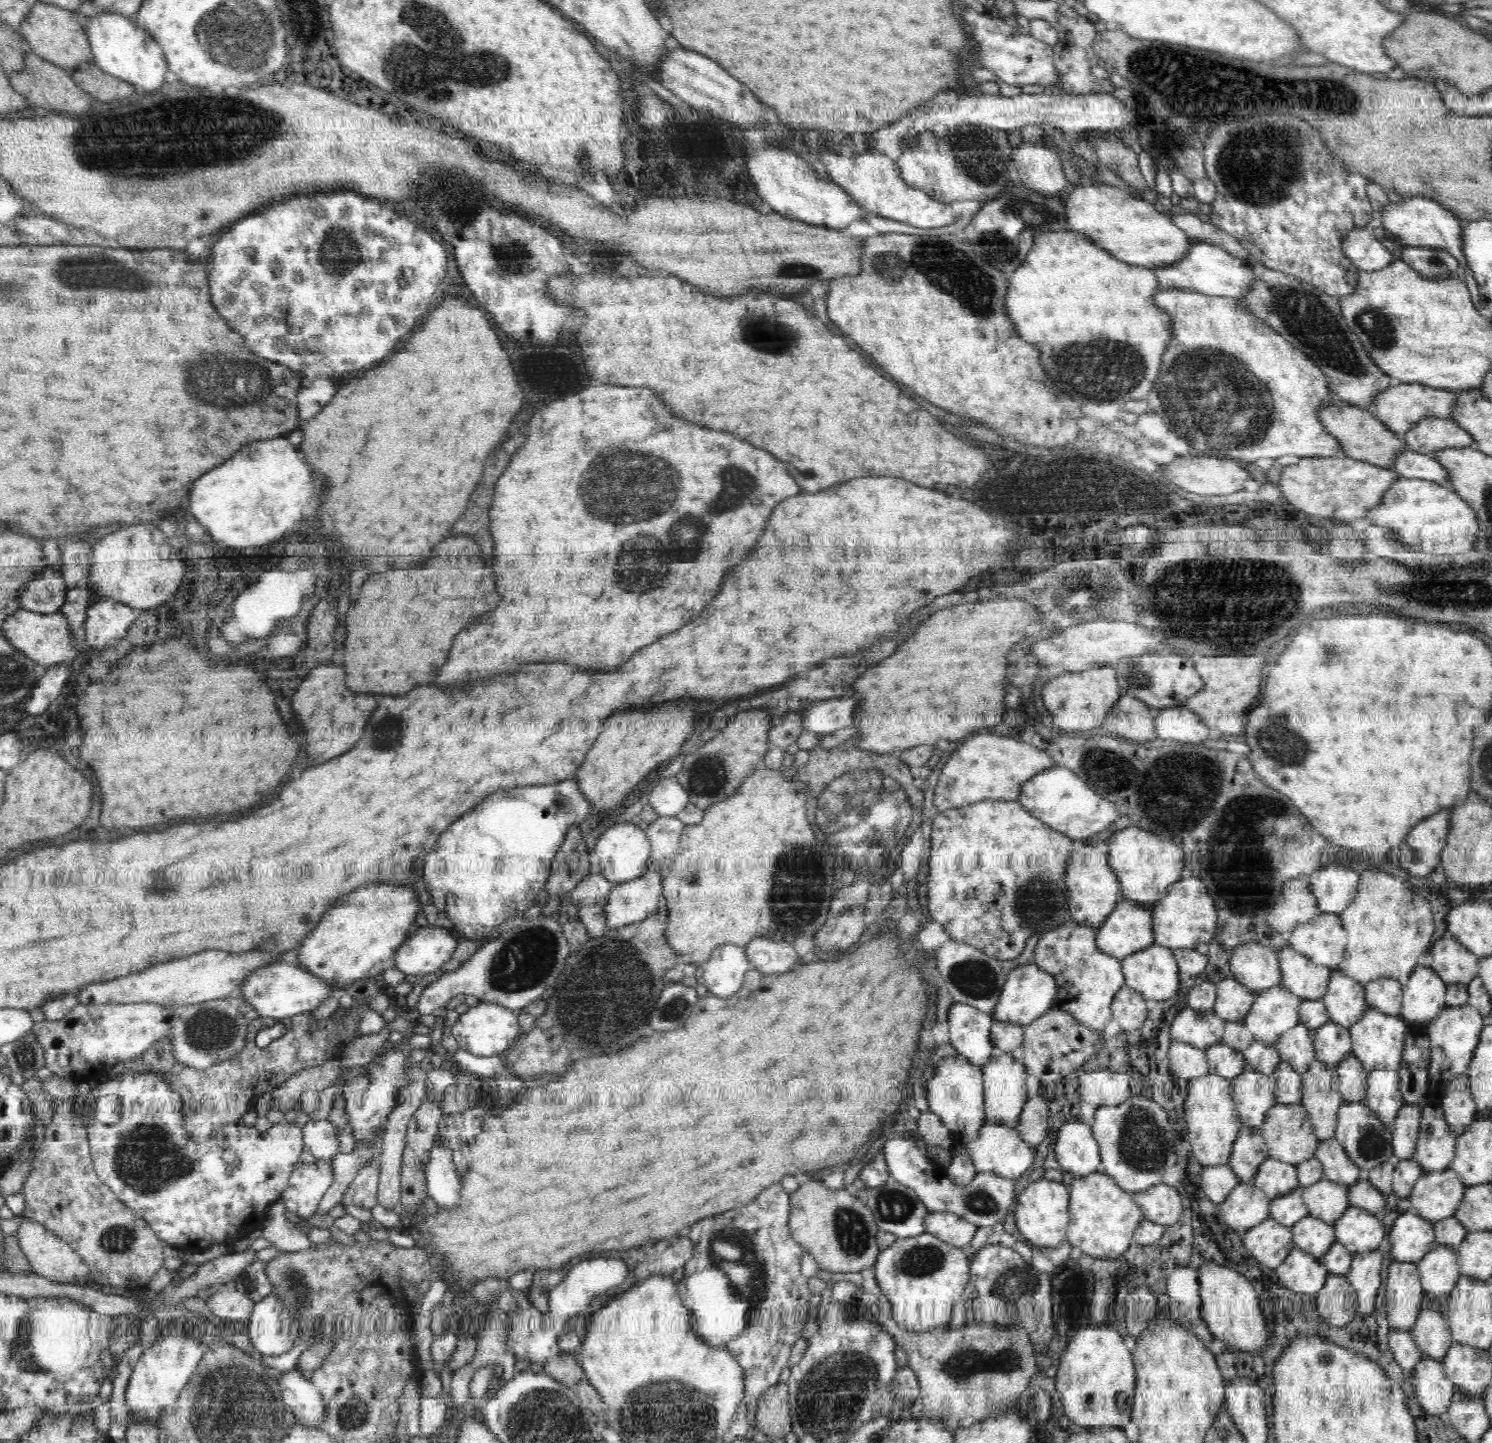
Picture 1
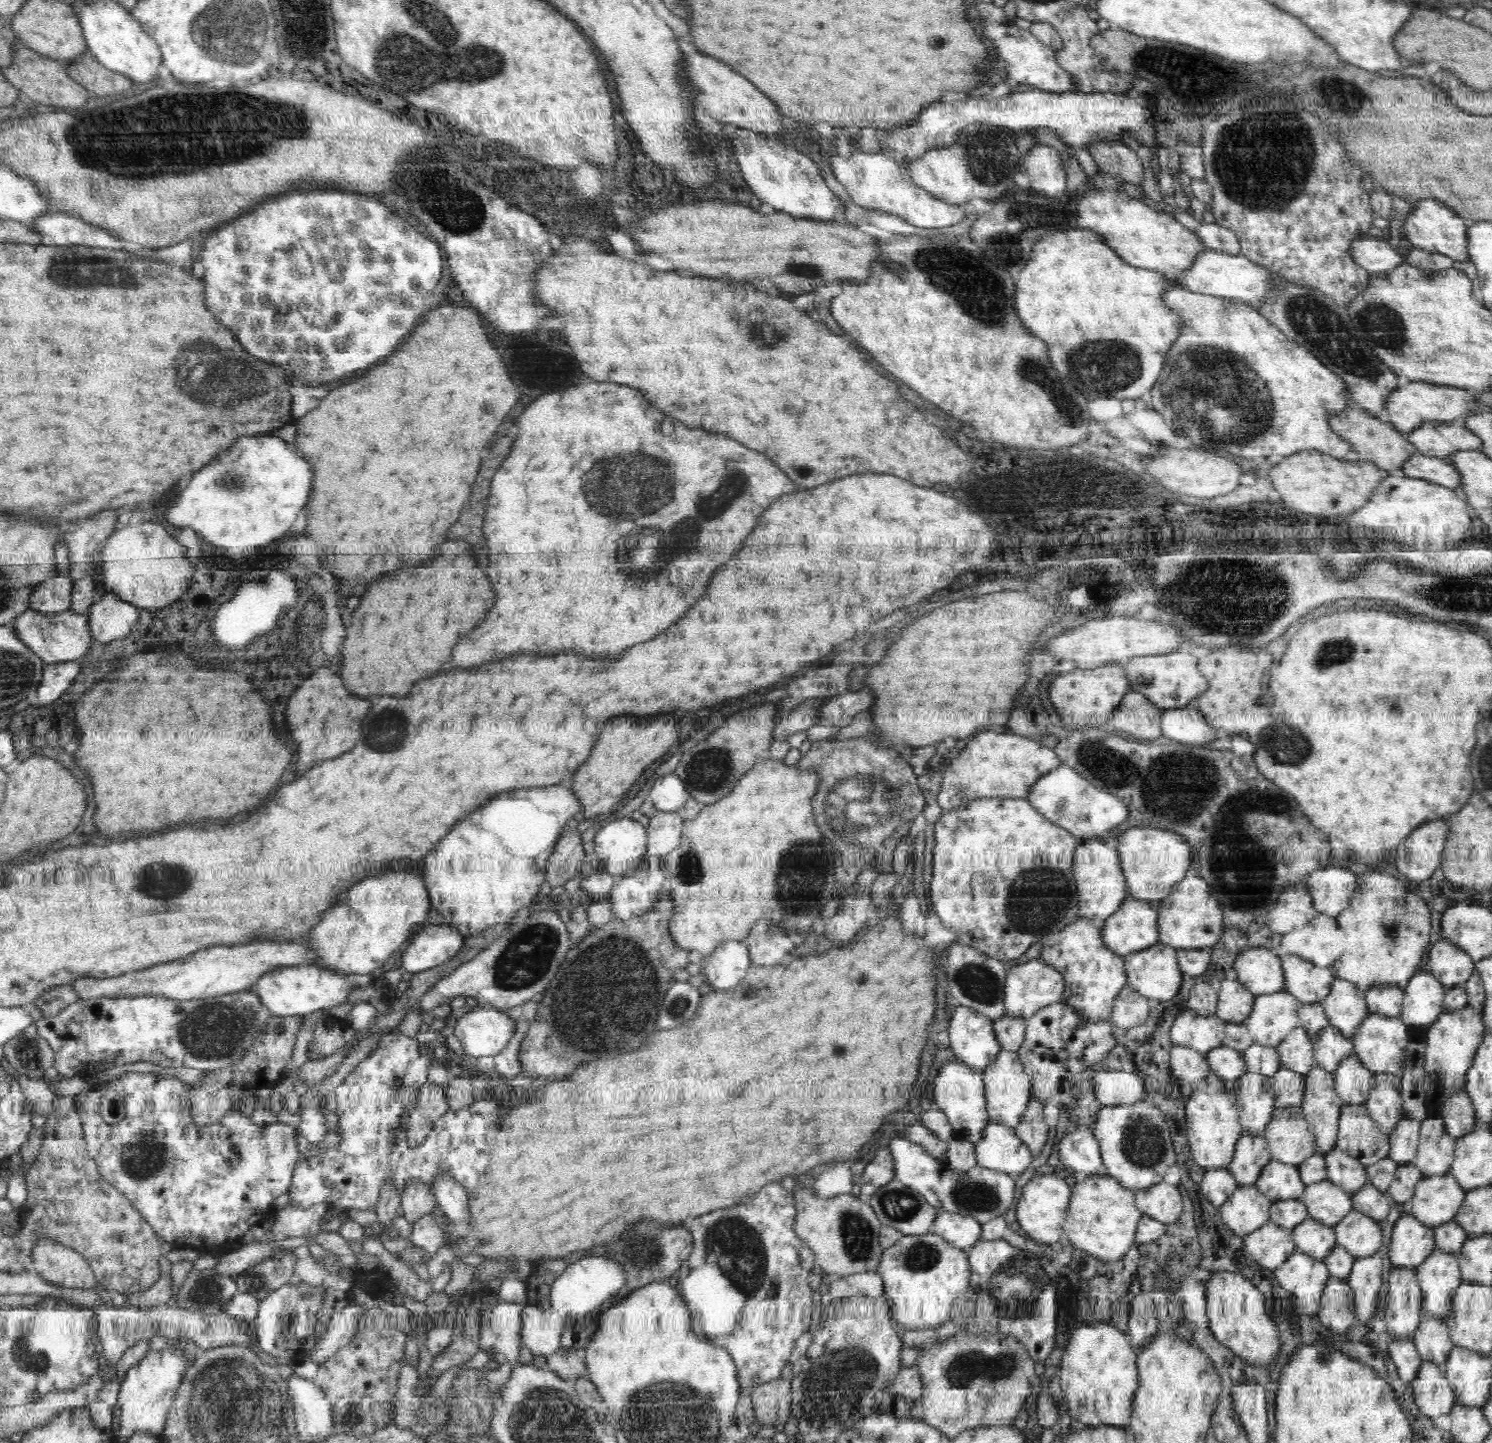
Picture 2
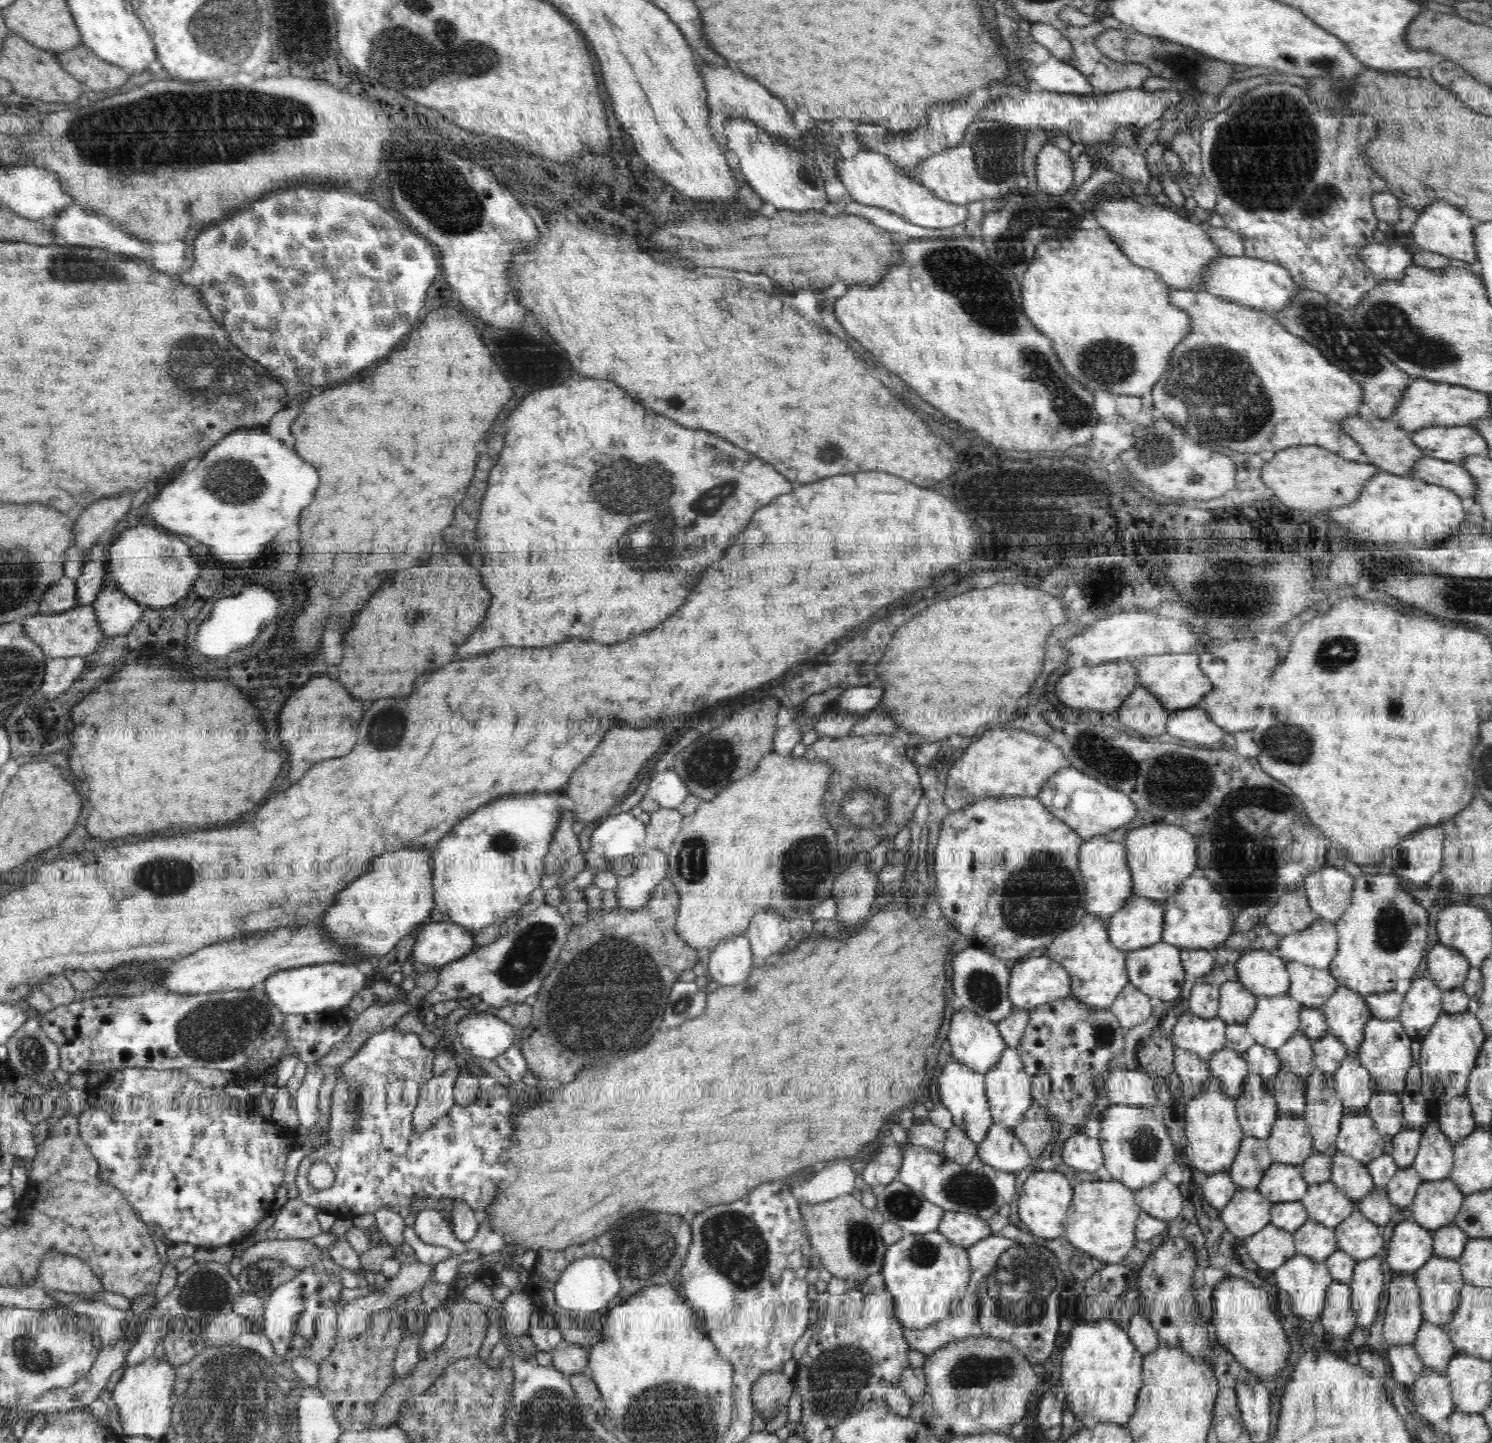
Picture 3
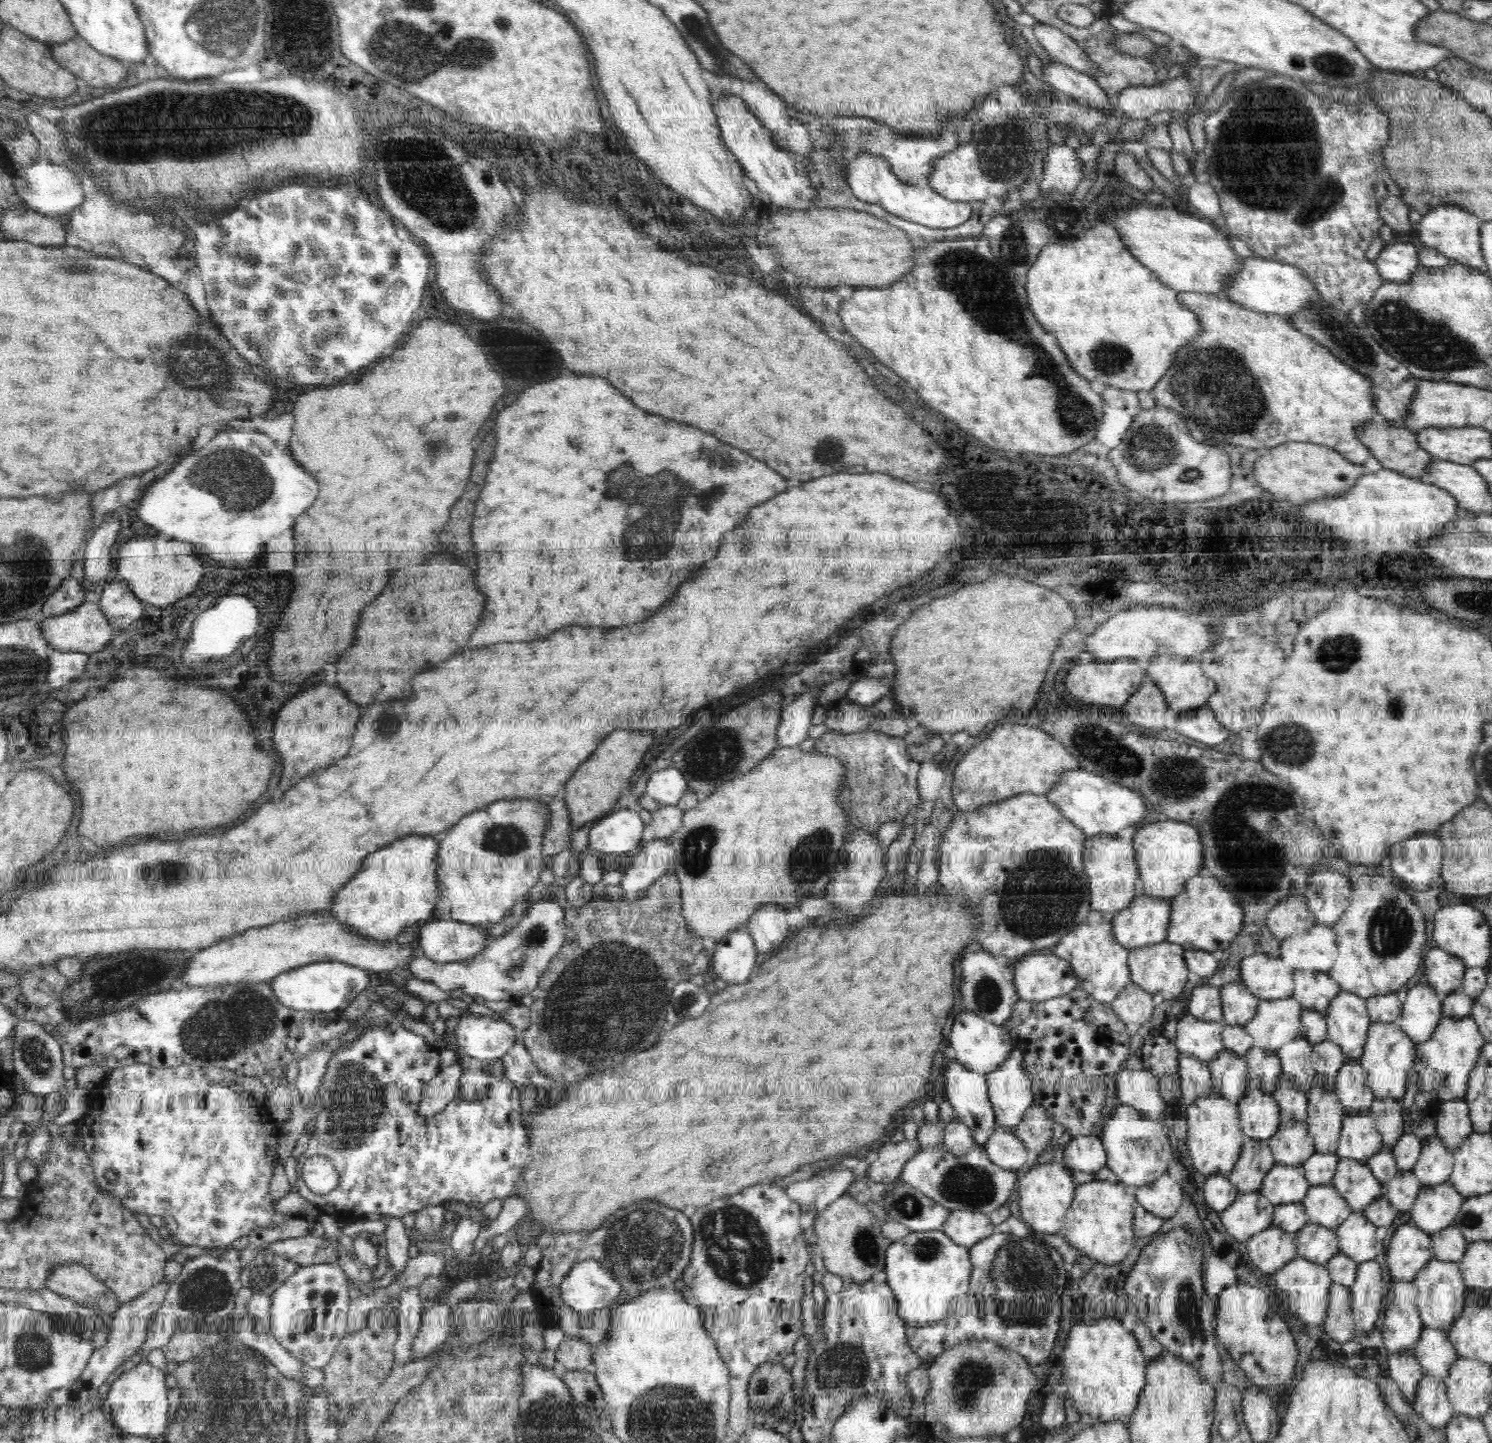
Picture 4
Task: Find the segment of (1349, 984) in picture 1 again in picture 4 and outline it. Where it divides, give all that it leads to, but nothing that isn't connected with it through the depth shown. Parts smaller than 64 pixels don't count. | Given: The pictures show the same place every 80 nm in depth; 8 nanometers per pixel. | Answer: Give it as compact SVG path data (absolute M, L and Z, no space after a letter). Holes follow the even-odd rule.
M1341 990L1324 1015L1328 1027L1327 1040L1342 1048L1346 1060L1360 1060L1372 1022L1365 999Z

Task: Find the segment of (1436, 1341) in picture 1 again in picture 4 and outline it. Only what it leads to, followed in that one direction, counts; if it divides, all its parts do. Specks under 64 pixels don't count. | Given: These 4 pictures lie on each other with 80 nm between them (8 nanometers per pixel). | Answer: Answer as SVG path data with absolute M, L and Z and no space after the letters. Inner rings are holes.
M1423 1327L1420 1340L1413 1345L1412 1352L1425 1376L1444 1379L1457 1362L1459 1356L1446 1331Z

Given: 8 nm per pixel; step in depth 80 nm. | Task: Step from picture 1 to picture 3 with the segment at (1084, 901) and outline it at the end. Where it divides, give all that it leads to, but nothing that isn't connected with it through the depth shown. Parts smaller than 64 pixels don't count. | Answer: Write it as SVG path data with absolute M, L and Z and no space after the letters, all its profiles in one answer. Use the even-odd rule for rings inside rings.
M1104 835L1094 836L1081 844L1078 864L1085 880L1085 911L1088 914L1111 917L1133 895L1133 870L1129 868L1126 844L1111 842Z

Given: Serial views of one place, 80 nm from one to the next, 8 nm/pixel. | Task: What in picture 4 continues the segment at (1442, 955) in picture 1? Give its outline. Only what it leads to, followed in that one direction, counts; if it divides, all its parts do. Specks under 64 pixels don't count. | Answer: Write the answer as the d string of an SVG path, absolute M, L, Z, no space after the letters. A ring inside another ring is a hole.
M1434 947L1425 955L1424 964L1427 983L1440 998L1462 989L1467 968L1456 955L1440 947Z

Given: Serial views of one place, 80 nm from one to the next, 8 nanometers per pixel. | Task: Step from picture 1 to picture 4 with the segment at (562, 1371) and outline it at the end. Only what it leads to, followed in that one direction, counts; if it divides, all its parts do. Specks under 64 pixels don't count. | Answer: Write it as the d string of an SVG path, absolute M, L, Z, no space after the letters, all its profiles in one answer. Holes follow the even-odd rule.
M585 1336L566 1337L555 1349L558 1368L583 1370L593 1362L592 1347Z

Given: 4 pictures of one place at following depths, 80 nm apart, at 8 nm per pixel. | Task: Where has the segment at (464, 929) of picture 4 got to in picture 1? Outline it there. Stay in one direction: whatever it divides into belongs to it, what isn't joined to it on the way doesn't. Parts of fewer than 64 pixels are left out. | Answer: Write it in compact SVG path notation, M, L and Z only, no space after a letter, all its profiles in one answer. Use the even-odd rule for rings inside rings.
M426 924L402 943L390 964L405 975L420 977L437 971L450 961L457 945L453 929Z

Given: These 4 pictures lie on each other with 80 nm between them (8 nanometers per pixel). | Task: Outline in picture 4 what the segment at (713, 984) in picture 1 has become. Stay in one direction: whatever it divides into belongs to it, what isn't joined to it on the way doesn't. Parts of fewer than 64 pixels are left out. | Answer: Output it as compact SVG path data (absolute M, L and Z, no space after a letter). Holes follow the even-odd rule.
M747 927L732 930L713 945L715 951L711 958L711 965L718 979L725 980L730 985L738 984L738 982L746 982L753 975L752 972L756 971L754 963L759 952L754 946L753 938Z

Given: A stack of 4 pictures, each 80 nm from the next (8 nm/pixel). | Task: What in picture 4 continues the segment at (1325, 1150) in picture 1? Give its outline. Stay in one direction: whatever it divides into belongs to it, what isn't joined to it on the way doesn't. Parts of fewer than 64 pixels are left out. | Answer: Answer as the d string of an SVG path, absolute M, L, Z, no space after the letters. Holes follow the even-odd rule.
M1339 1157L1332 1185L1353 1211L1363 1212L1374 1199L1384 1197L1385 1188L1365 1162Z

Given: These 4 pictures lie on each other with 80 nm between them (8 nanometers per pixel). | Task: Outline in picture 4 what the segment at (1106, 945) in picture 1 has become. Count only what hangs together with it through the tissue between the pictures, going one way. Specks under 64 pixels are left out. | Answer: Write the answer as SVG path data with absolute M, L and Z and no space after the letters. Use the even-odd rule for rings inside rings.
M1139 894L1130 906L1111 916L1118 944L1130 950L1166 941L1170 903L1166 898Z

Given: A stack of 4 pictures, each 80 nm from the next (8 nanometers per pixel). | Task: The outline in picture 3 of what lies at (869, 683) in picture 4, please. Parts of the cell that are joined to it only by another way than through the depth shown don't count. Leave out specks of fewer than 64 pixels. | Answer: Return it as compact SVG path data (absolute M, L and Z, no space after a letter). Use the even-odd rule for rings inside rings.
M883 681L875 685L852 686L844 689L838 701L838 710L846 714L862 713L866 714L878 707L884 696Z

